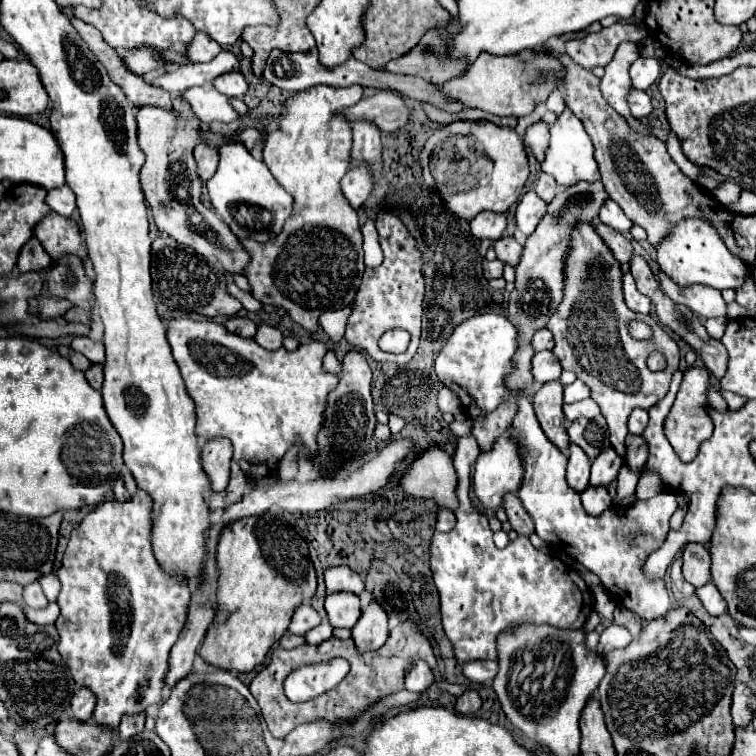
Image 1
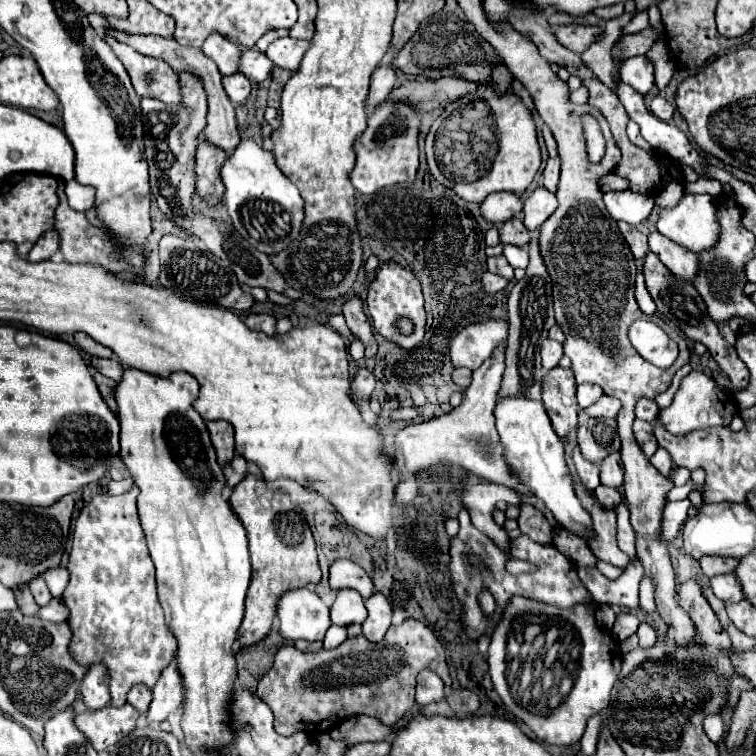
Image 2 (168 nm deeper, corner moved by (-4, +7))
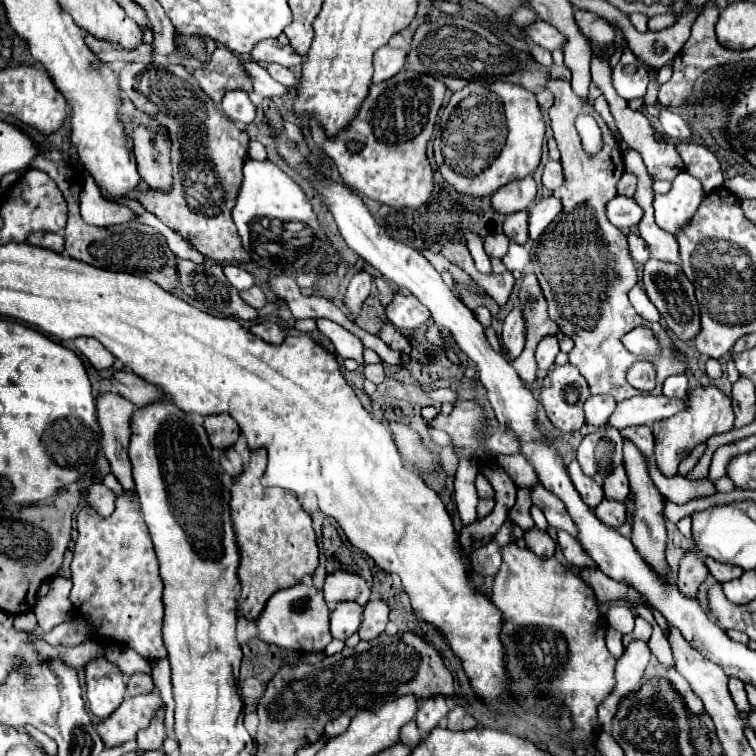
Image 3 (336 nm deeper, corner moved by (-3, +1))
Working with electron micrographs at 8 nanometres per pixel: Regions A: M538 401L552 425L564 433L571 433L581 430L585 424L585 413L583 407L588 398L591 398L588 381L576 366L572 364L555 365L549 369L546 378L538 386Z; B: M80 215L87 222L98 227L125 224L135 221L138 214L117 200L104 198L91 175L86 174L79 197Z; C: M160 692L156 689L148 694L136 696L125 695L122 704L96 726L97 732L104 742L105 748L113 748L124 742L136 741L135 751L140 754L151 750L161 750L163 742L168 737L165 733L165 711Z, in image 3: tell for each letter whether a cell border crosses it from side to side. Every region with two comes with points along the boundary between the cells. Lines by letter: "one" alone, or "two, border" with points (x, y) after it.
A: one
B: one
C: two, border (163, 707), (144, 728), (137, 732), (135, 740)

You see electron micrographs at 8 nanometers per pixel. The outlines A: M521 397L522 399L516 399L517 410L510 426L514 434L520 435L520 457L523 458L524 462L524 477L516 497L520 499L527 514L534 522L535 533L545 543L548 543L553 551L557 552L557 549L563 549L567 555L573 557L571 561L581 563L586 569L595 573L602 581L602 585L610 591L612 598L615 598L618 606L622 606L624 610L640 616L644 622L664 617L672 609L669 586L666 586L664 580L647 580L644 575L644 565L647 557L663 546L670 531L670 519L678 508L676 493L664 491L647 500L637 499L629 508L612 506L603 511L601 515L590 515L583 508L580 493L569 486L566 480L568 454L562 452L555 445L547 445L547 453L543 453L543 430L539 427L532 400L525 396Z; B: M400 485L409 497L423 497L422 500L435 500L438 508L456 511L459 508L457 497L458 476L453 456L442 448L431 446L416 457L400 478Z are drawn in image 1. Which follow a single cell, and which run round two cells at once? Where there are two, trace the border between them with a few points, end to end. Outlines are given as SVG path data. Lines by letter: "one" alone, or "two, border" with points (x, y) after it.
A: one
B: one

